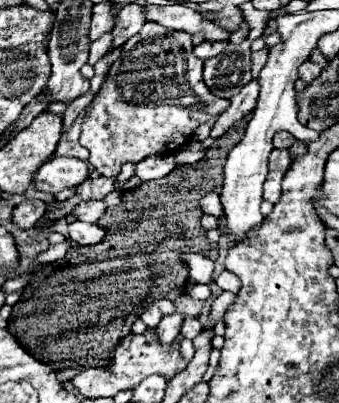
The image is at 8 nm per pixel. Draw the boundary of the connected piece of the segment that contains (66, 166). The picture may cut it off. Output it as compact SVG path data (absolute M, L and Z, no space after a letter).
M58 158L44 162L34 174L36 190L56 194L64 188L76 188L88 178L88 164L78 158Z

